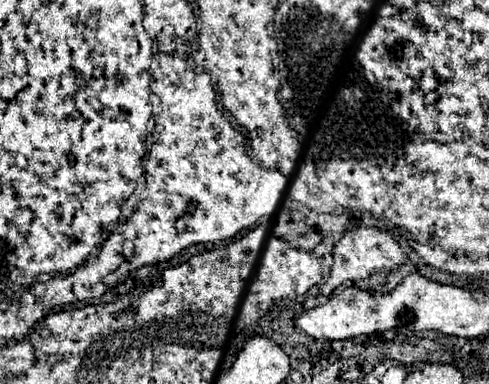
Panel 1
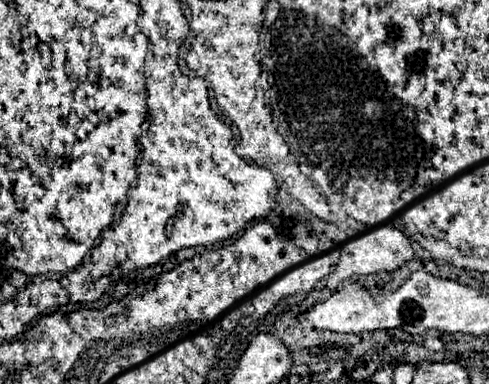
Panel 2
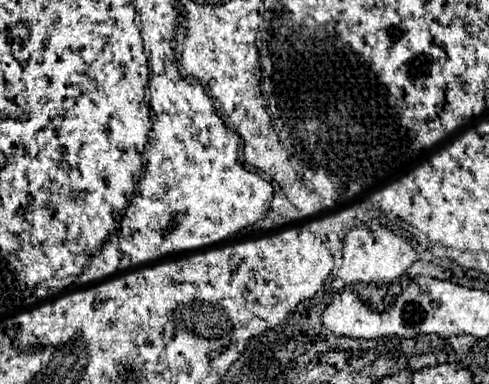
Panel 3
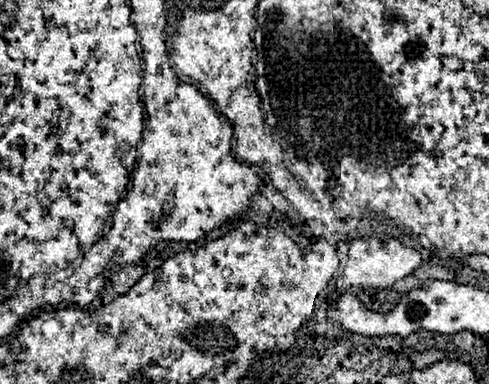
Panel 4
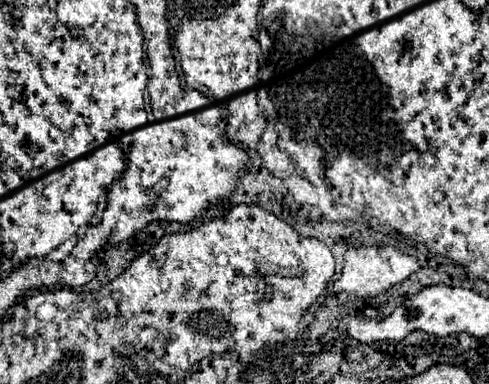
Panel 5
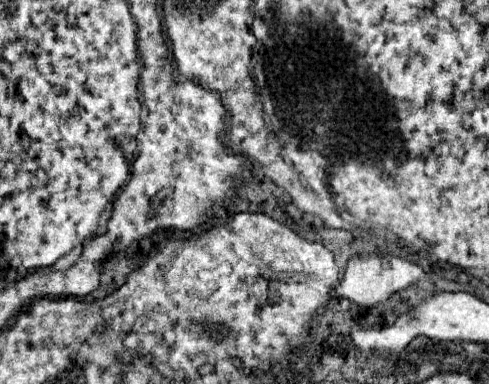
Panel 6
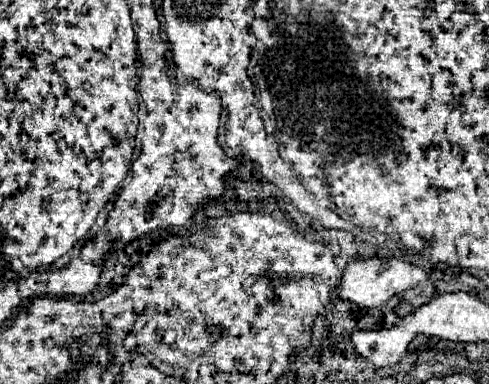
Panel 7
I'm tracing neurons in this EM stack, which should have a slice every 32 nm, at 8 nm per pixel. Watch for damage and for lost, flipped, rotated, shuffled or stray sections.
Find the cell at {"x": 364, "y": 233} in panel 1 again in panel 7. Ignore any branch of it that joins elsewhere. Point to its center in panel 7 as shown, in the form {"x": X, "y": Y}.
{"x": 370, "y": 283}

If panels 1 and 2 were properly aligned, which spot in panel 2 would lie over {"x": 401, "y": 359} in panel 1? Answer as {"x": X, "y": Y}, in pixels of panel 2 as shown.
{"x": 406, "y": 356}

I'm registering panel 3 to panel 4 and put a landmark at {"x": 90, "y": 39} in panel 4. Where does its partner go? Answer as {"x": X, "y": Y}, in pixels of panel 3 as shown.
{"x": 94, "y": 40}

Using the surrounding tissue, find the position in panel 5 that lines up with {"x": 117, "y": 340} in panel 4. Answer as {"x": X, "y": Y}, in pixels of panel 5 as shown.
{"x": 113, "y": 323}

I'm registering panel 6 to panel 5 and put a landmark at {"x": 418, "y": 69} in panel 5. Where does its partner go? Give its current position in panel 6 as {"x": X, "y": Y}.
{"x": 424, "y": 80}

